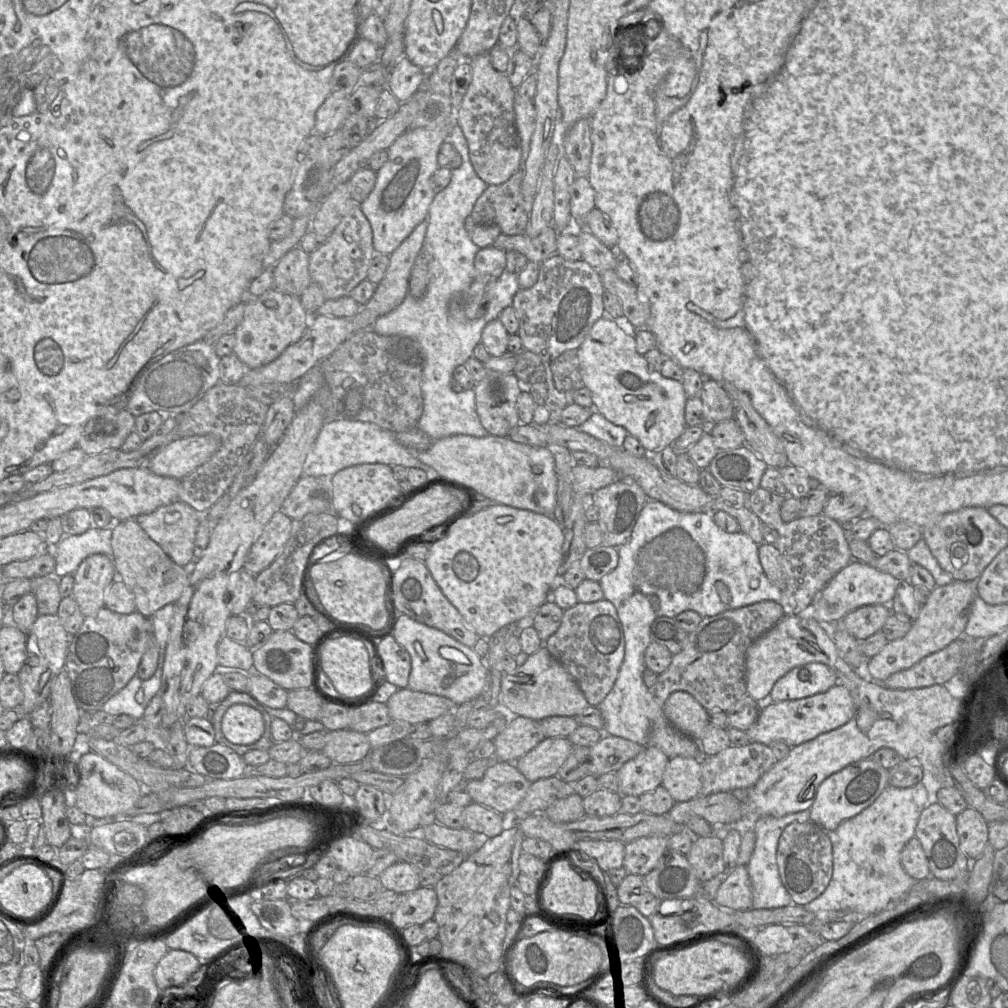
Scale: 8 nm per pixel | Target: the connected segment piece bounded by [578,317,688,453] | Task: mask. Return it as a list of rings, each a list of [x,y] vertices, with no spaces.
[[[599,318],[578,348],[578,372],[582,384],[591,391],[593,406],[611,423],[624,427],[629,435],[639,440],[647,453],[656,453],[674,441],[686,427],[685,406],[687,395],[682,382],[664,377],[651,369],[643,355],[636,350],[635,337],[627,335],[614,320]]]

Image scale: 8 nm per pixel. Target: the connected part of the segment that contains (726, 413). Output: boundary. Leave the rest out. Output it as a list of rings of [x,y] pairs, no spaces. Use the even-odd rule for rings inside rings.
[[[705,379],[700,399],[707,420],[718,423],[734,418],[733,402],[721,383],[713,379]]]

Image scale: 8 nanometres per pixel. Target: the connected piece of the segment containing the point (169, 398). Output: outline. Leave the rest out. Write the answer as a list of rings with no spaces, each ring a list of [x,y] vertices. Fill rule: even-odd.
[[[203,340],[168,353],[152,364],[141,376],[128,400],[126,410],[135,418],[153,411],[159,412],[164,417],[185,413],[209,389],[220,383],[220,360],[214,346]]]

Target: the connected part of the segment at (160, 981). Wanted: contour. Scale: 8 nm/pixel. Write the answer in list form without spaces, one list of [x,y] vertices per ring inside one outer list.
[[[168,950],[154,970],[154,979],[160,991],[182,986],[200,967],[199,960],[183,950]]]

